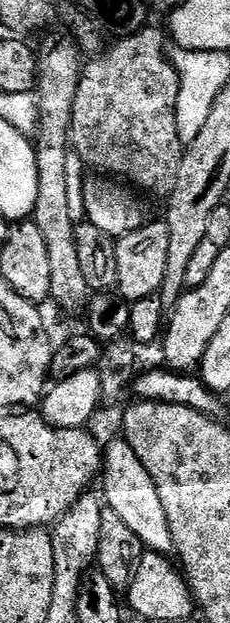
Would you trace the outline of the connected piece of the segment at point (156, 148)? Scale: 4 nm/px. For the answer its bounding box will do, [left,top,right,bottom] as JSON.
[75,24,185,196]

